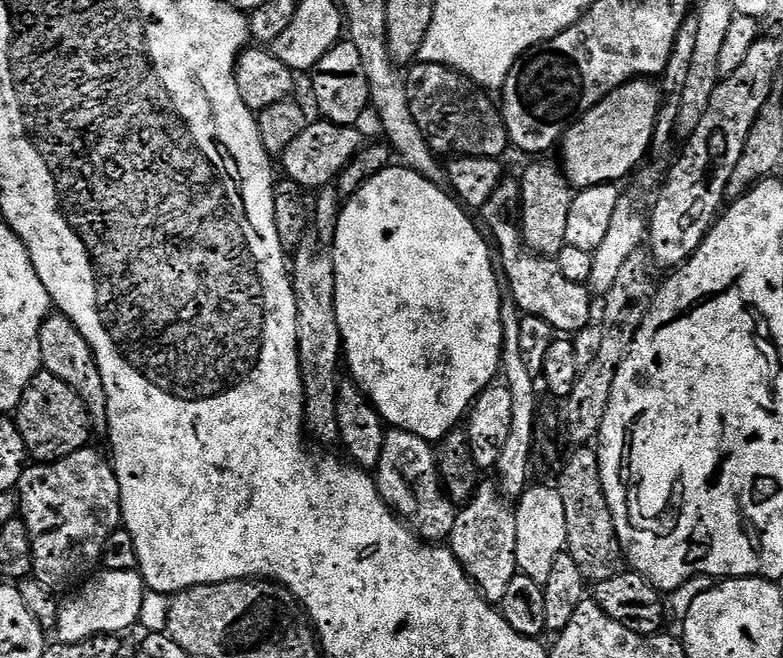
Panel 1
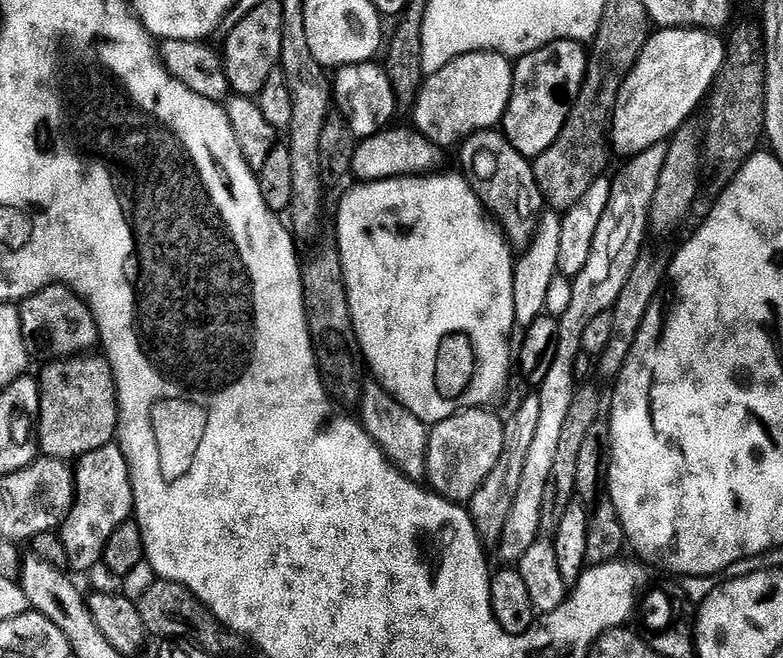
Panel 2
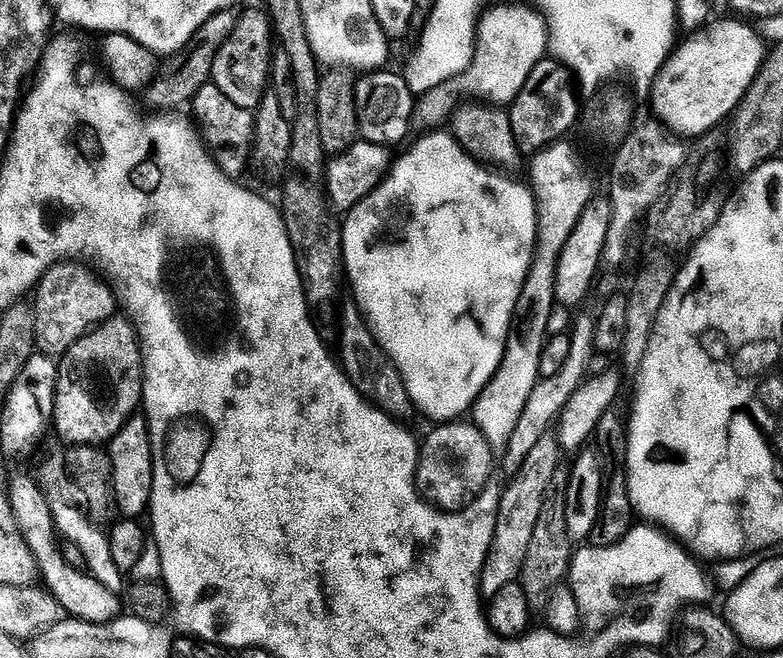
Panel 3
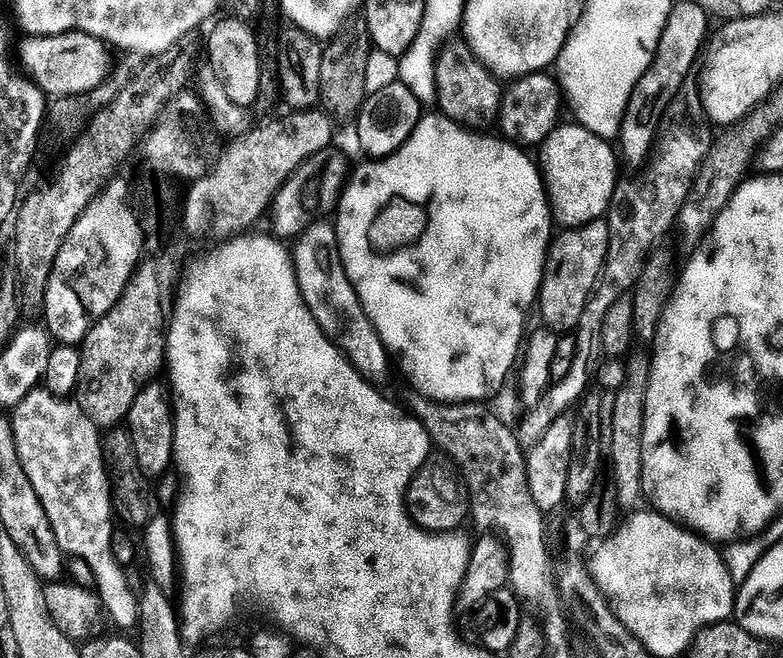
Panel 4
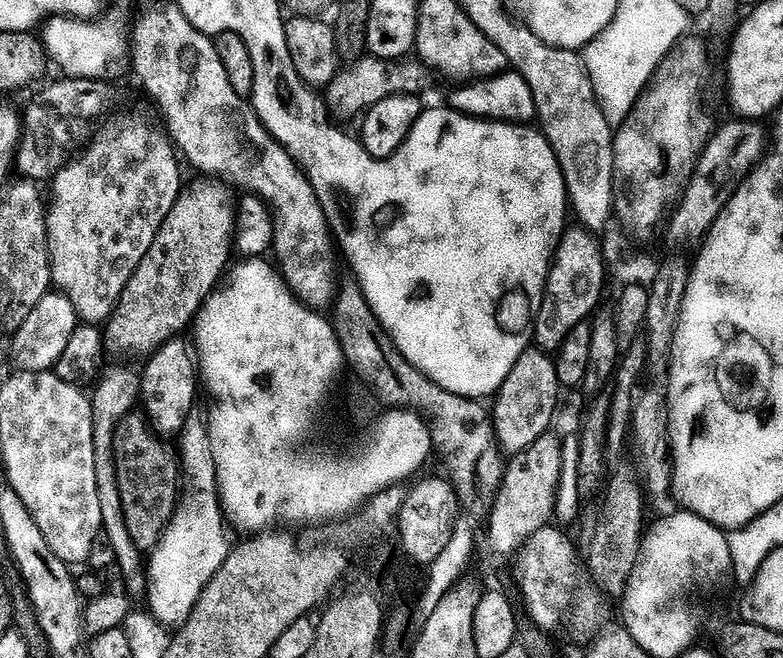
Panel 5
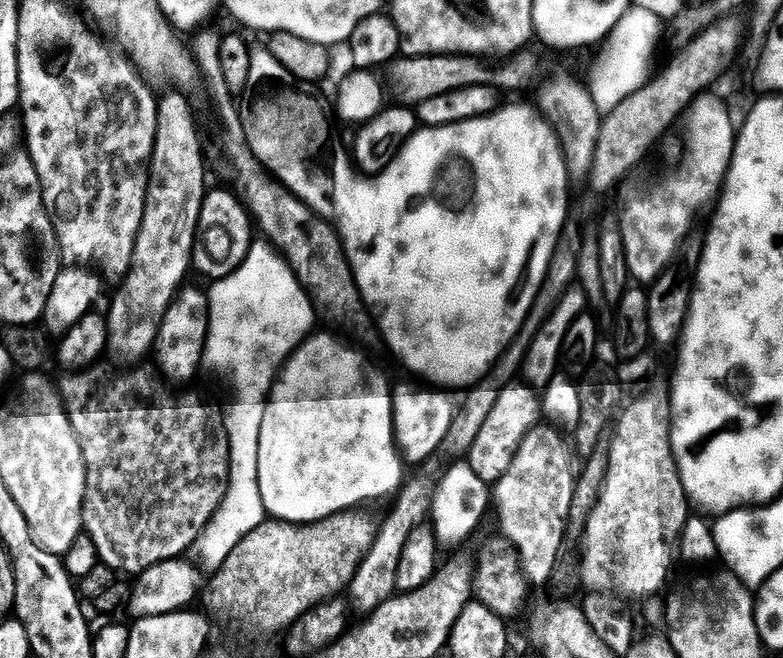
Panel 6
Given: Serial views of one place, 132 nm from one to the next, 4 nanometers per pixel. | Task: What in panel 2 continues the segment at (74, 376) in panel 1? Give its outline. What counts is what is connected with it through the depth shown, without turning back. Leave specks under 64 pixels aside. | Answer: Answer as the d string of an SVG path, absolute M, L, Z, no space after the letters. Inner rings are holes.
M51 284L49 288L35 292L19 305L19 309L22 338L29 353L48 356L44 358L71 358L87 353L91 349L88 347L97 343L96 323L87 304L65 285Z

